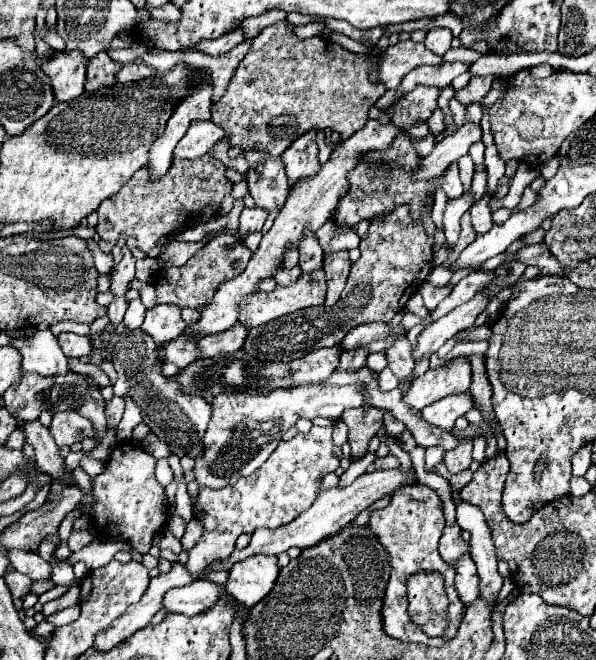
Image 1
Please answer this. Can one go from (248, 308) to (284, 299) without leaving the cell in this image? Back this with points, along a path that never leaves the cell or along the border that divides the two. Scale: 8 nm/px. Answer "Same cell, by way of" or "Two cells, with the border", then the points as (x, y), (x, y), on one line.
Same cell, by way of (284, 301)

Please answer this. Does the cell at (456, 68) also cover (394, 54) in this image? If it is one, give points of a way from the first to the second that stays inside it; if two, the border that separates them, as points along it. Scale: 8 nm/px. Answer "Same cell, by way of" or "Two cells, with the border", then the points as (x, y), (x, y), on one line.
Two cells, with the border (398, 89), (403, 77), (407, 73), (422, 66), (435, 66), (442, 63)

